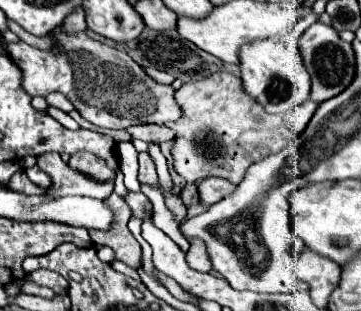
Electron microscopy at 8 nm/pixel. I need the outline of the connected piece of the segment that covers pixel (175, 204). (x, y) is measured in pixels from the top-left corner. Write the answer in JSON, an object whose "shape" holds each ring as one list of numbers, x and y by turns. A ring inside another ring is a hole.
{"shape":[[161,189,161,193,165,197,165,205,172,212,175,221,179,224,187,215,187,208,183,204,182,200,177,197,171,197,164,189]]}

